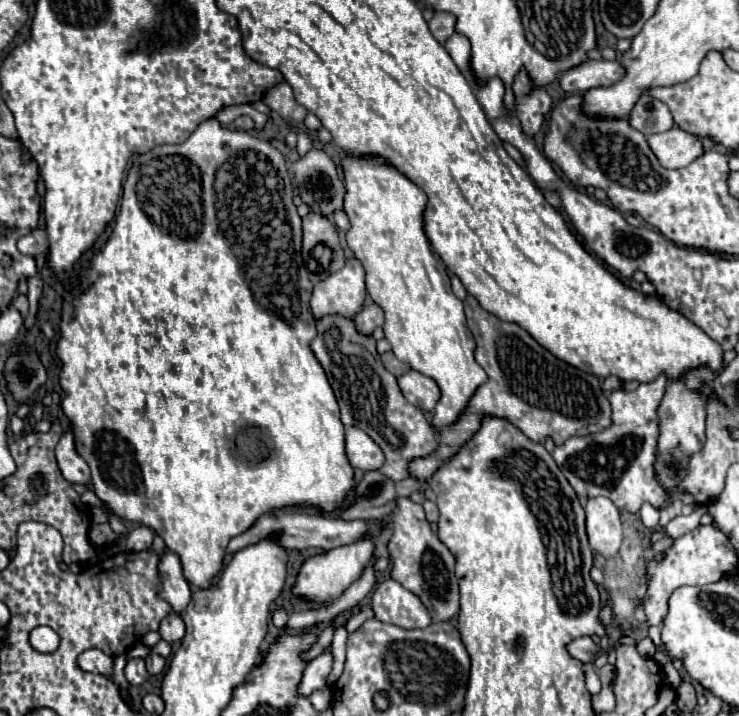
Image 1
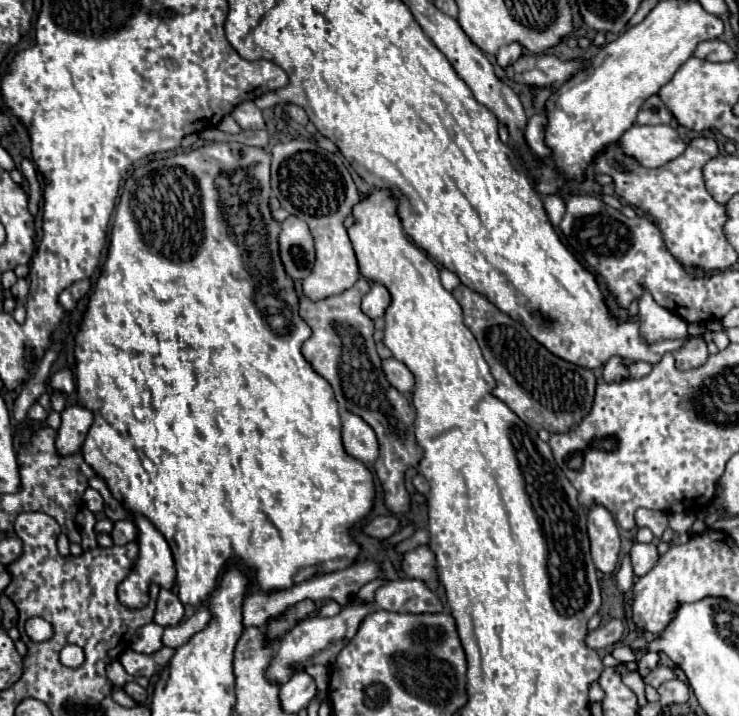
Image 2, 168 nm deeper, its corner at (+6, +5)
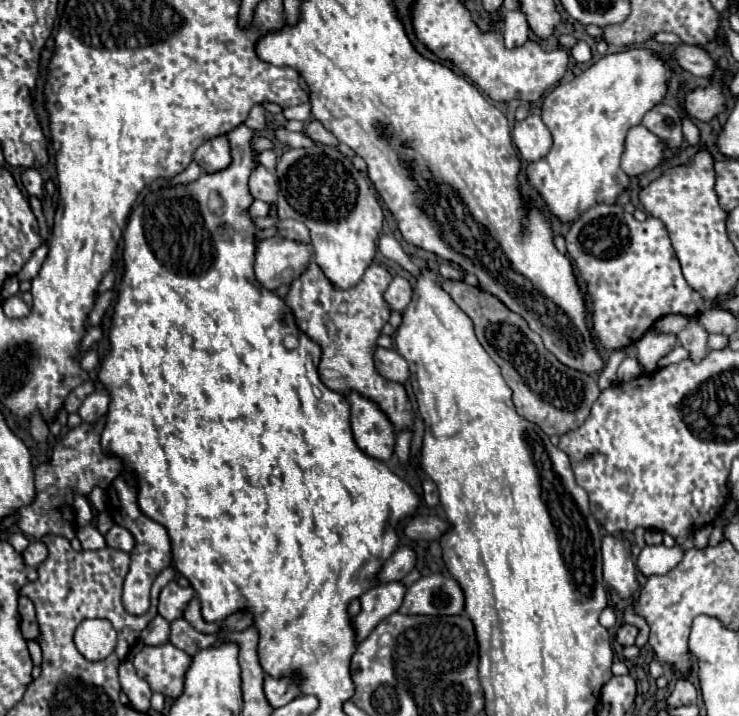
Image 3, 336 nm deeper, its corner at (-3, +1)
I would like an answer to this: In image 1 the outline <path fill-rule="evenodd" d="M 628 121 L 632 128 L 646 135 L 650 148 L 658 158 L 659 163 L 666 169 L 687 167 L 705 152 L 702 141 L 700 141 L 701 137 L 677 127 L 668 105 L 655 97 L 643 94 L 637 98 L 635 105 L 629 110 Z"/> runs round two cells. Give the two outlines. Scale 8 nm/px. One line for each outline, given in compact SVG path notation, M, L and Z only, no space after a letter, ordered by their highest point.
M643 94L629 110L628 121L646 137L662 133L675 125L668 105L655 97Z
M676 124L668 131L647 138L659 163L666 169L687 167L705 152L701 137L680 129Z

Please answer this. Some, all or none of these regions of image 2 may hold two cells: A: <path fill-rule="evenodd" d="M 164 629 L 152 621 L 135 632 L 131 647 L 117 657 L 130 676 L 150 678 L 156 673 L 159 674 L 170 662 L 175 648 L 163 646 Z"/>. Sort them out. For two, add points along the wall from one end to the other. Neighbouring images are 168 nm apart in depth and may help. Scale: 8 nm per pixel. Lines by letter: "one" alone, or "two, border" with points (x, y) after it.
A: two, border (130, 647), (141, 653), (150, 653), (163, 647)

